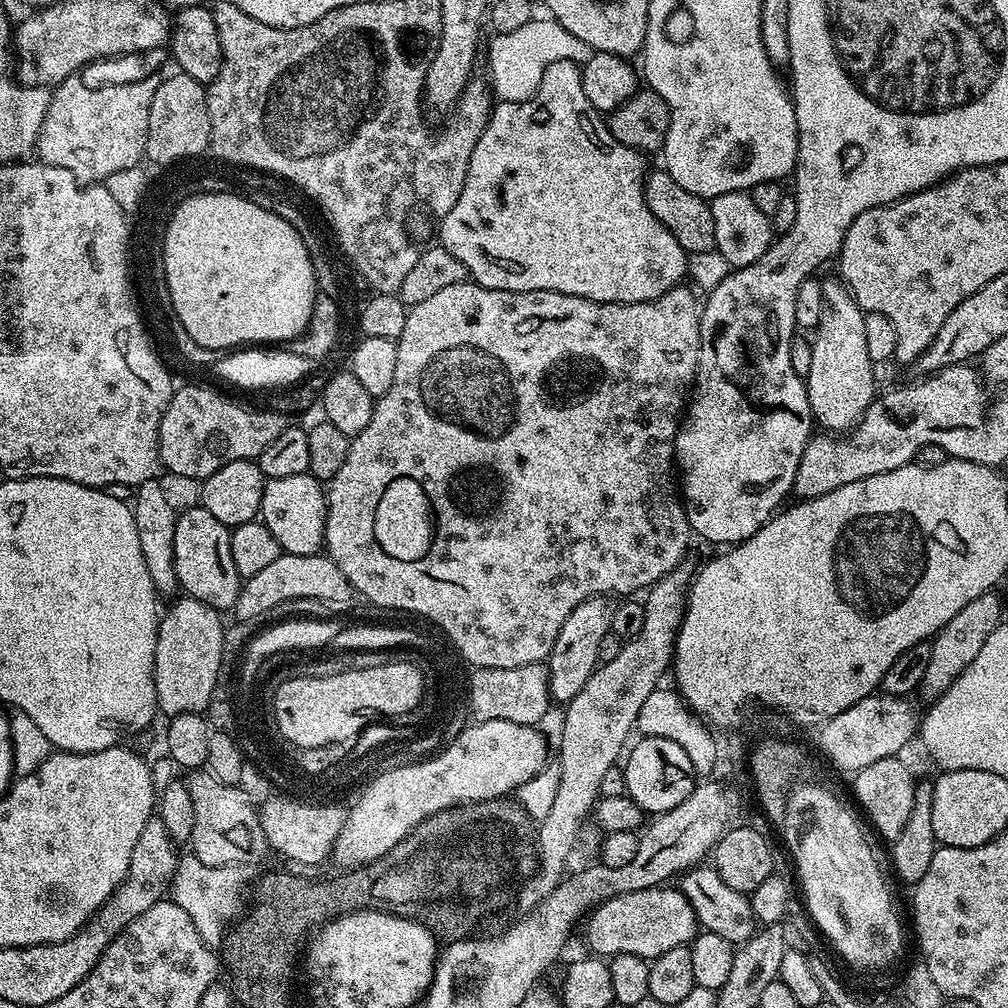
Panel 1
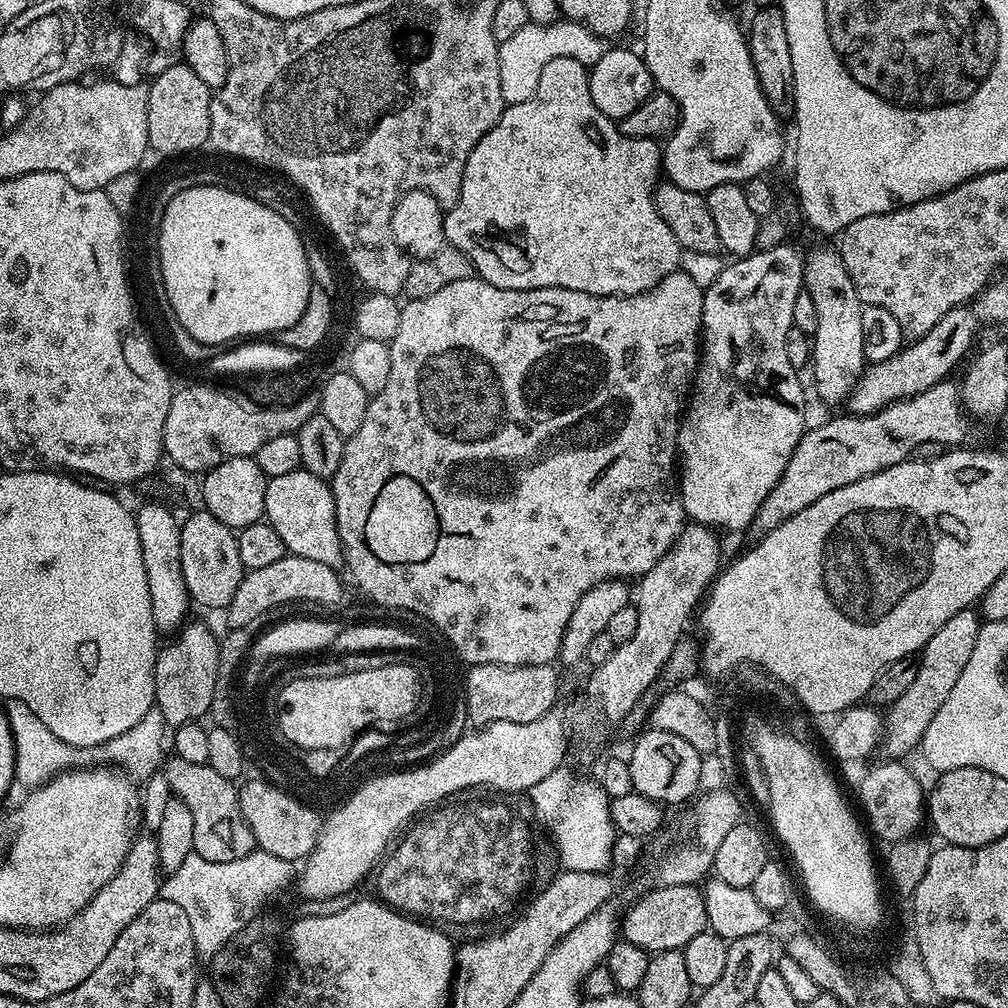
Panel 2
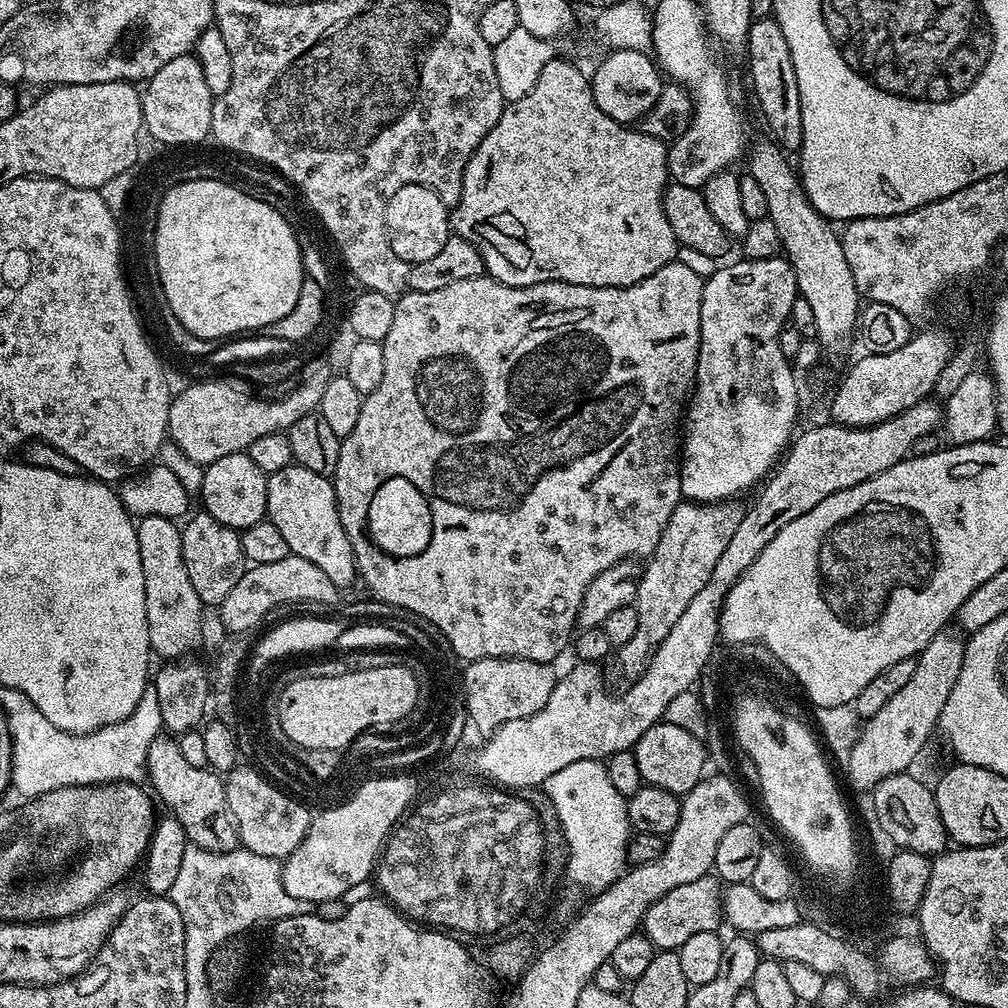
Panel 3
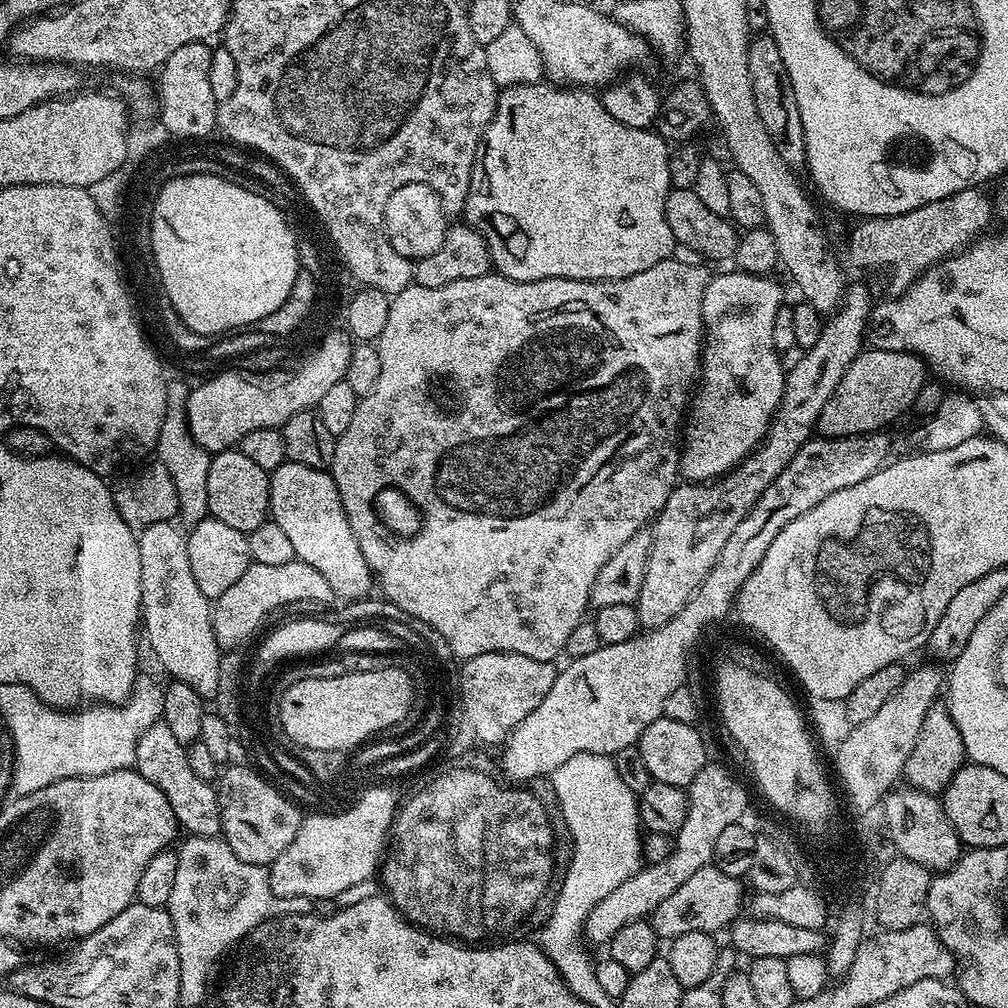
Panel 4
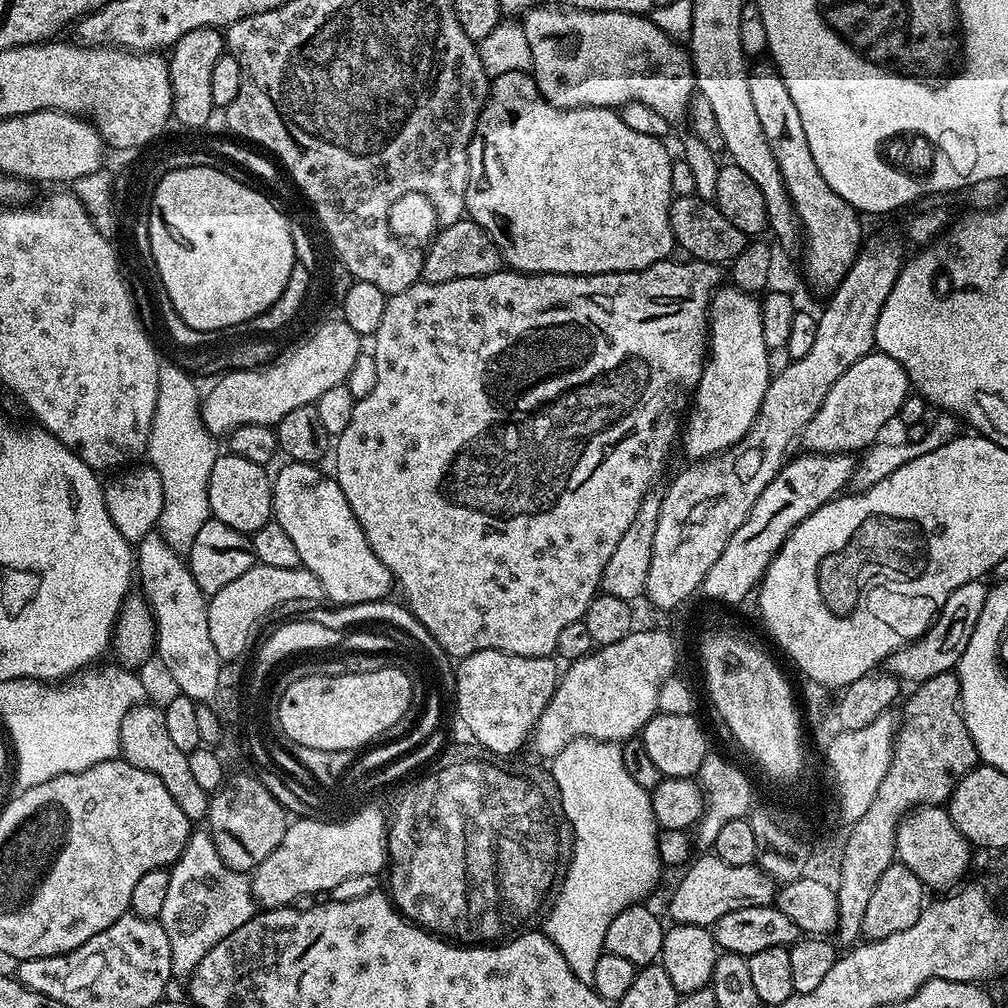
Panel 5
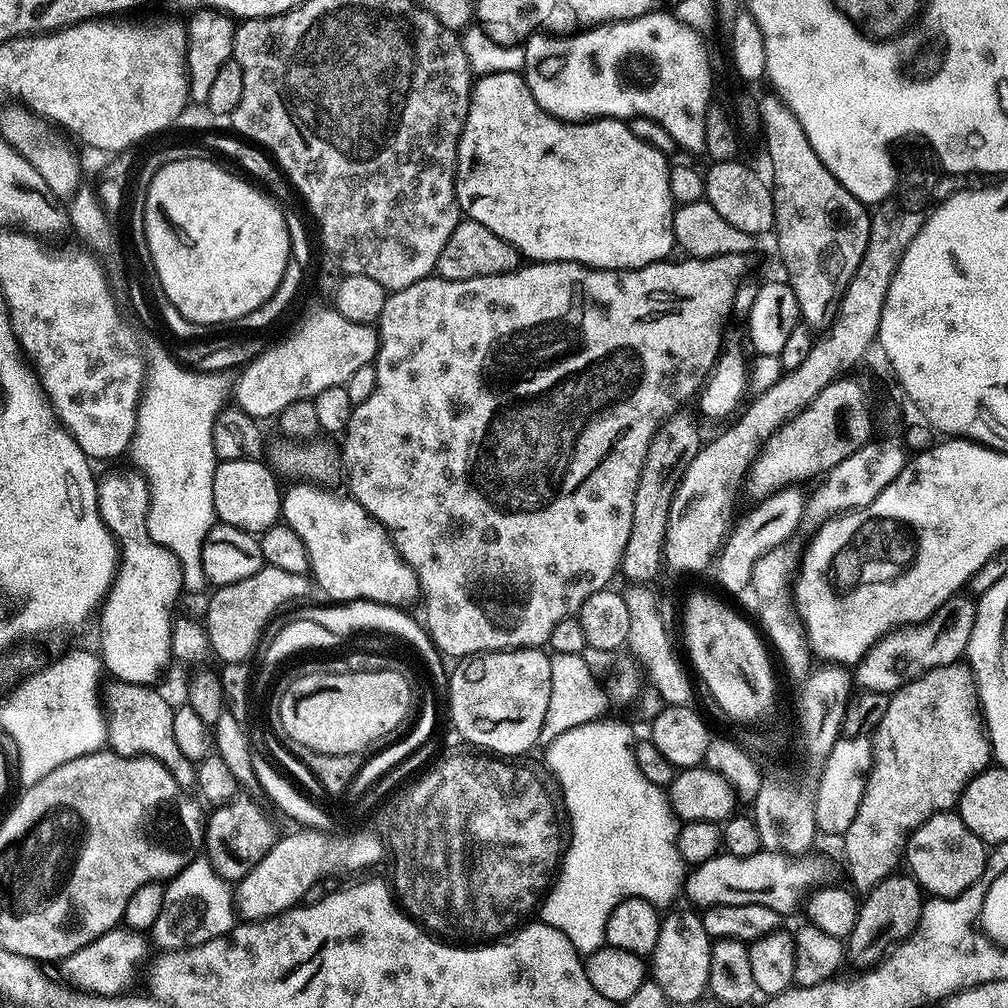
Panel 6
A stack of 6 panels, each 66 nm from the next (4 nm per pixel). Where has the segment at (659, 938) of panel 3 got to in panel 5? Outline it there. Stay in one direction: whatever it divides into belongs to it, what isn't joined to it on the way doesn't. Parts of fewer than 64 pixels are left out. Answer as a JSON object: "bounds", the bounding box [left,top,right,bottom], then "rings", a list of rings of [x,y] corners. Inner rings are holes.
{"bounds":[668,854,777,928],"rings":[[[704,854],[701,860],[693,859],[683,871],[684,877],[677,882],[668,900],[672,924],[697,924],[708,928],[715,920],[722,918],[722,914],[730,914],[730,910],[738,910],[742,906],[772,904],[776,899],[777,881],[756,864],[730,866],[715,854]]]}

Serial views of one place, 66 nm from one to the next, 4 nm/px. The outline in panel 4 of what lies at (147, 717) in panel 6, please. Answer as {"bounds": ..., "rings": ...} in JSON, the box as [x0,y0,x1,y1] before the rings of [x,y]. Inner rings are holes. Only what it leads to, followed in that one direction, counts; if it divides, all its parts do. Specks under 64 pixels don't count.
{"bounds":[134,722,221,836],"rings":[[[159,722],[152,728],[146,729],[137,742],[136,762],[134,765],[137,772],[146,778],[146,782],[154,782],[162,794],[166,794],[166,802],[174,810],[174,818],[185,833],[194,836],[221,835],[220,830],[220,802],[218,792],[209,781],[198,778],[194,770],[190,770],[190,762],[185,745],[174,738],[170,726]]]}

